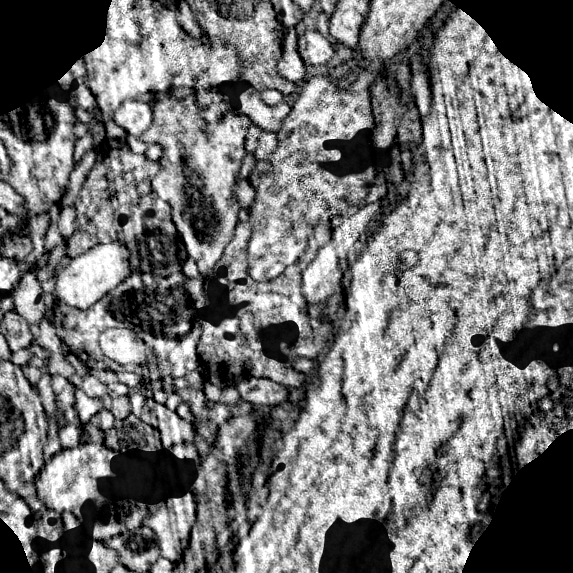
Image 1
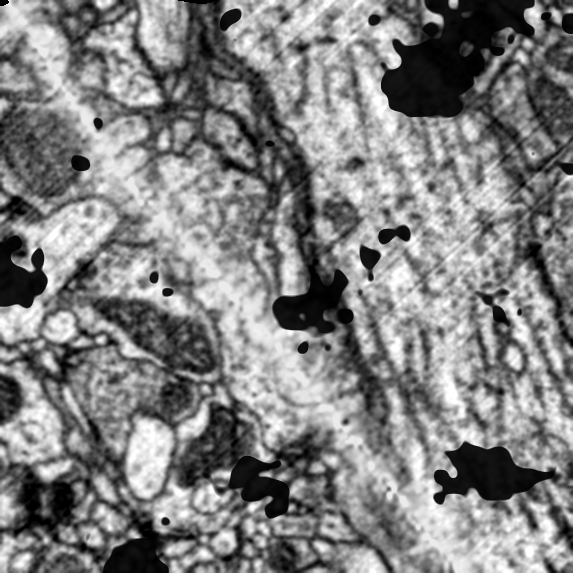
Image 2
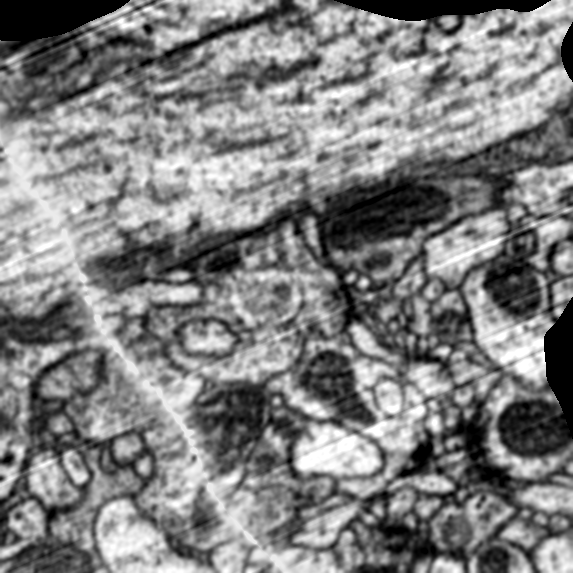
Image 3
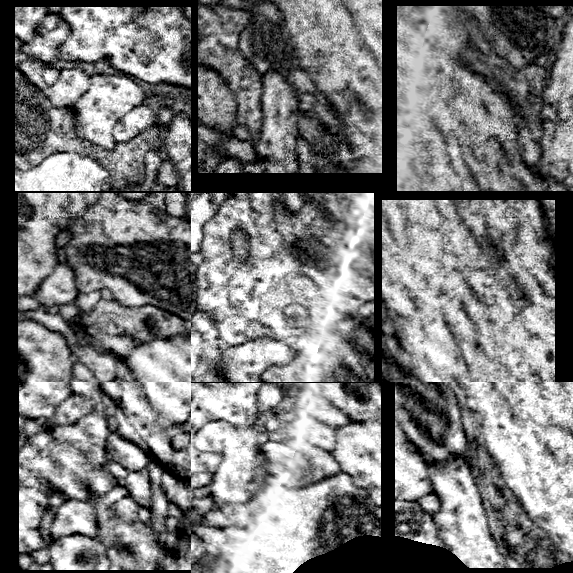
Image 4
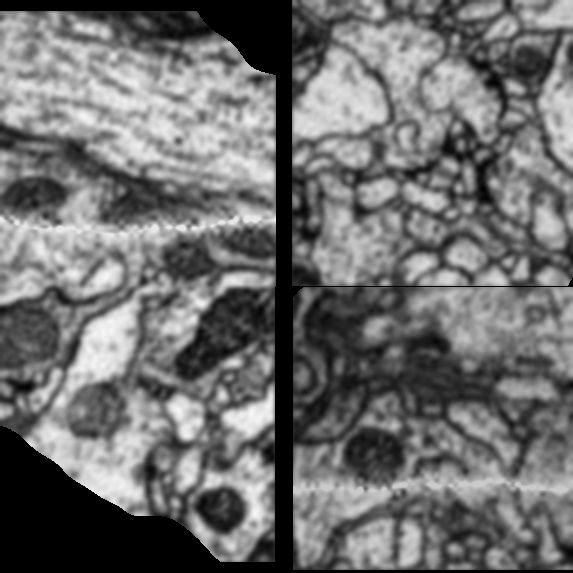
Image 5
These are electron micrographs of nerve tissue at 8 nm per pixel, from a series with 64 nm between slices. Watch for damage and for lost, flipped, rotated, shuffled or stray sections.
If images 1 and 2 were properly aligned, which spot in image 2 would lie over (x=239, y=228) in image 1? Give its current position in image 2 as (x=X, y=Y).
(x=218, y=329)

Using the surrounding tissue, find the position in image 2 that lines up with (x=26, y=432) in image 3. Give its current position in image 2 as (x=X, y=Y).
(x=170, y=106)

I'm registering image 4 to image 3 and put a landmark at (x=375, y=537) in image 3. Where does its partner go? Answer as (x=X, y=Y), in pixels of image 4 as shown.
(x=93, y=439)

